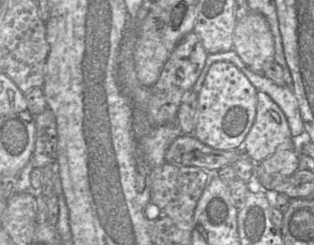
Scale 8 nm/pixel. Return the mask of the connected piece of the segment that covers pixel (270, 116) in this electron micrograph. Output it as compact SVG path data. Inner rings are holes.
M258 91L255 121L244 139L242 149L253 162L260 163L278 148L297 148L297 140L292 137L281 108L266 93Z

